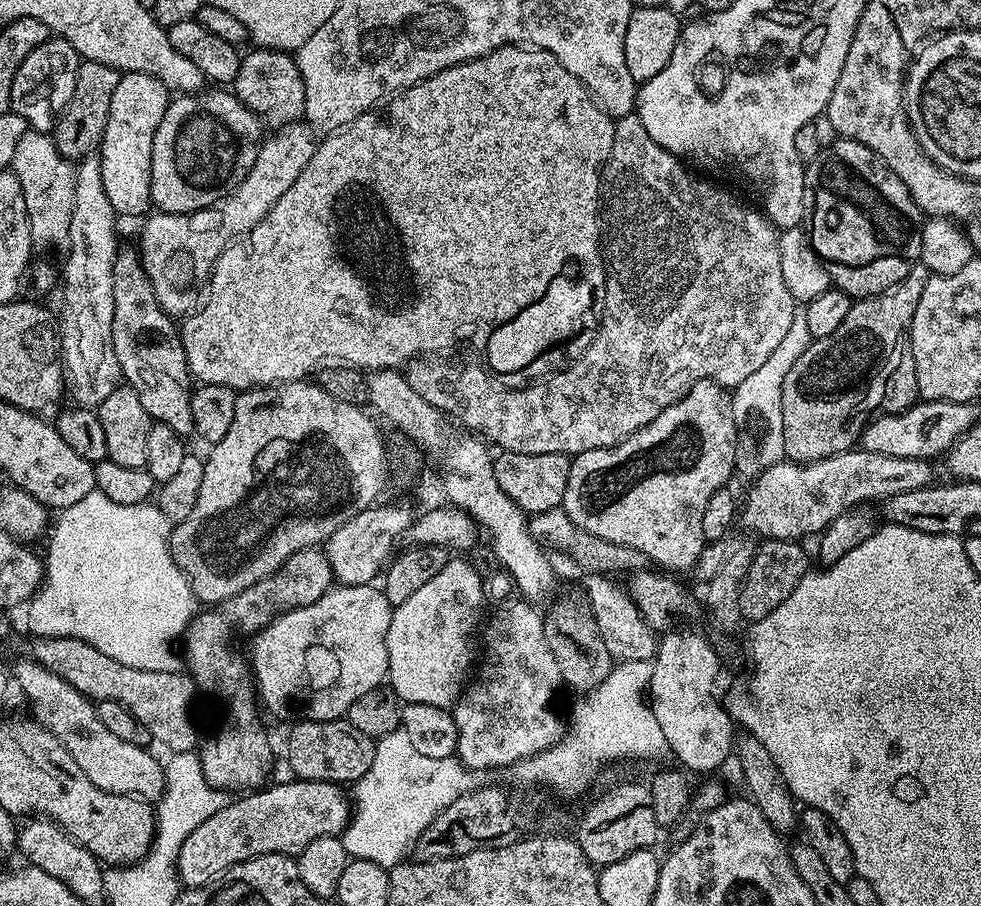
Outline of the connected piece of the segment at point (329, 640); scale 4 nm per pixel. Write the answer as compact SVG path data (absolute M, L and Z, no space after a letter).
M372 584L362 586L333 586L328 593L318 602L310 606L302 606L282 614L277 620L271 620L265 628L255 633L252 644L252 656L250 655L250 668L254 673L254 683L258 693L258 700L265 709L268 708L276 716L296 716L300 720L338 720L347 717L350 706L366 694L366 690L374 690L385 683L388 675L388 655L386 654L386 634L390 630L390 618L392 617L392 603L386 598L386 594L379 587Z

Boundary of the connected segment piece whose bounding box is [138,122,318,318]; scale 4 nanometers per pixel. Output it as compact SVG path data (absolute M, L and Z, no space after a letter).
M307 123L288 124L268 135L260 141L258 158L254 158L250 174L222 202L197 212L156 210L143 221L145 224L140 232L138 247L140 266L146 270L150 286L154 286L154 298L158 298L166 315L183 318L197 307L202 296L202 285L211 277L216 260L224 249L266 218L274 202L278 202L278 198L282 198L282 194L294 186L298 174L302 174L310 158L314 158L318 136Z

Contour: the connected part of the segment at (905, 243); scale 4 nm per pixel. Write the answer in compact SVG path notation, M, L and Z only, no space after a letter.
M837 138L832 144L821 147L819 154L810 161L804 173L804 211L807 213L806 231L812 239L812 245L818 258L827 266L833 285L850 297L877 296L890 290L898 282L902 282L910 274L912 265L919 261L922 250L922 230L924 229L920 207L910 198L910 190L902 186L902 178L898 178L898 174L894 174L894 170L890 170L890 166L886 166L886 162L882 162L882 158L874 154L874 150L870 150L870 146L862 142Z

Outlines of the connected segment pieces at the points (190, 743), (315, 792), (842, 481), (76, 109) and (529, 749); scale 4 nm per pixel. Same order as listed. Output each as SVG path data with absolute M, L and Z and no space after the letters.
M42 636L35 643L31 655L46 666L46 670L58 674L62 682L70 682L74 690L93 702L109 700L126 706L126 710L130 710L130 714L134 714L134 718L152 732L153 741L168 748L169 753L190 752L201 743L202 735L192 721L192 703L196 700L198 689L187 671L134 670L134 666L126 666L110 658L102 654L102 650L94 650L90 642L82 642L78 638Z
M294 778L289 784L273 783L272 788L269 786L261 787L259 790L249 791L241 800L233 799L222 810L218 810L218 814L210 814L210 818L206 818L206 822L202 822L202 826L198 826L198 830L194 830L194 834L190 834L190 838L186 838L186 842L182 844L180 857L176 860L176 870L180 878L181 885L188 888L200 888L204 884L210 884L217 879L227 868L233 868L235 864L240 864L243 860L249 860L255 856L262 854L282 854L283 856L291 856L293 858L300 855L302 850L306 850L306 846L310 846L310 842L314 842L314 838L322 838L323 836L340 836L344 829L348 827L350 819L350 800L344 797L345 789L338 784L327 784L326 782L318 782L317 780L301 780Z
M863 450L839 452L809 464L777 462L751 481L752 489L745 500L743 497L738 520L750 531L761 532L764 540L800 542L805 539L803 536L815 537L823 532L834 518L863 505L860 504L863 500L882 502L894 494L906 494L906 490L918 490L933 483L932 466L927 460L894 458Z
M84 60L76 75L74 98L70 98L54 129L58 153L71 162L85 160L99 149L106 134L106 118L110 118L110 98L120 81L121 73L102 62Z
M523 598L509 599L497 608L500 609L489 620L487 617L482 628L484 661L481 664L479 661L470 683L460 693L460 699L451 709L458 730L456 756L469 770L502 768L506 764L515 766L529 756L537 756L539 752L557 744L564 738L566 731L565 721L564 724L560 721L560 716L552 705L556 700L556 691L562 688L562 681L554 654L551 653L543 634L545 617L536 609L539 607L535 603Z

